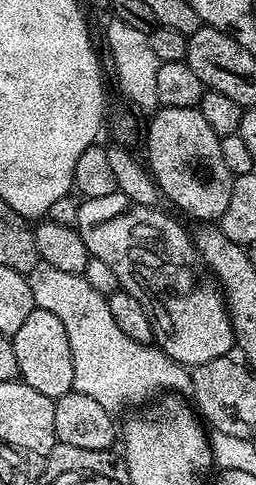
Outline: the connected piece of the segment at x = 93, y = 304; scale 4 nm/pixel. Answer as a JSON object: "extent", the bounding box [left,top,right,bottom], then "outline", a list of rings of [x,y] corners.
{"extent":[27,265,190,413],"outline":[[[38,265],[27,278],[34,304],[47,309],[47,313],[55,313],[55,317],[63,321],[63,329],[67,329],[67,341],[71,341],[71,365],[75,369],[74,391],[87,393],[87,397],[94,398],[110,413],[117,413],[119,409],[139,405],[162,393],[190,390],[190,372],[163,354],[160,347],[131,341],[131,337],[115,325],[108,298],[93,289],[84,274],[63,273],[60,269]]]}

